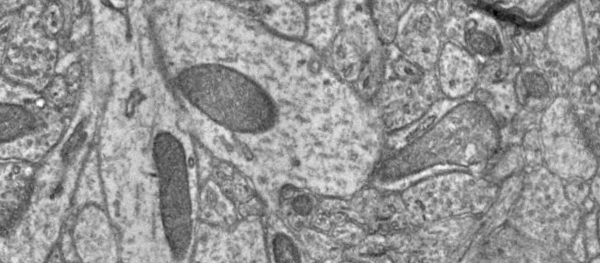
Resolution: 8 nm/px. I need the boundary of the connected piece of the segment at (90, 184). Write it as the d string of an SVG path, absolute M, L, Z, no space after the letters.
M95 143L85 159L72 198L72 205L76 206L79 210L89 204L94 204L104 210L106 206L99 173L99 152Z

